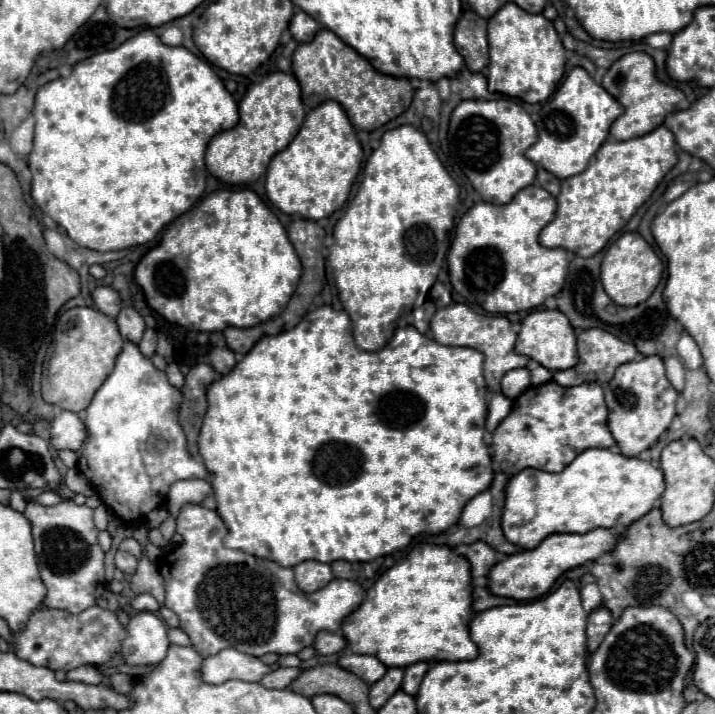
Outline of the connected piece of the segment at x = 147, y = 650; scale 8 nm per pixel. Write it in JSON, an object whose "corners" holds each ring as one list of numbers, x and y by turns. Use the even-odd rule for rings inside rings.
{"corners":[[149,611,133,615,127,623,127,639,121,657,129,665,155,665,165,659,169,649,167,625,161,617]]}

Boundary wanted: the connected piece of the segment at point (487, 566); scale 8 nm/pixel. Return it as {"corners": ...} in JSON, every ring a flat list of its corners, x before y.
{"corners":[[477,541,473,545,469,545,465,557,469,559,471,567,473,567,473,577,483,577,489,575,491,567,497,563,497,551,491,549,487,543]]}

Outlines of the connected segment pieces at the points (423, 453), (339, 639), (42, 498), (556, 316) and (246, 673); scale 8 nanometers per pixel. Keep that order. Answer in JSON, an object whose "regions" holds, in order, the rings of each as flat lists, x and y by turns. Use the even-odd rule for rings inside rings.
{"regions":[[[317,307,313,311,309,311,305,315,305,319,293,329,293,331,283,331,275,337,265,337,261,339,247,355,241,363,235,365,235,369,223,377,221,381,215,381,209,391,207,391,207,401,209,401,209,409,205,413,205,419,203,419,203,427,201,427,201,433,199,433,199,453,205,461,205,467,207,471,211,473,211,485,213,485,213,491,215,491,215,499,217,499,217,513,221,515,221,519,225,521,229,533,225,537,225,545,229,549,241,549,249,555,255,555,255,557,261,557,261,559,269,559,269,561,275,561,283,567,295,567,297,563,301,561,307,561,307,559,315,559,315,561,321,561,321,563,333,563,337,559,343,559,343,561,353,562,368,562,373,561,375,557,381,557,381,555,389,555,393,551,401,551,405,549,411,539,415,535,421,535,421,533,441,533,445,529,449,529,451,525,455,525,461,517,461,511,465,507,465,503,469,499,473,499,477,493,489,489,491,481,493,481,493,469,491,469,491,455,487,451,487,445,483,441,483,433,485,433,485,419,487,419,487,401,485,401,485,395,487,395,487,387,485,387,485,379,483,379,483,355,481,351,473,349,473,347,449,347,449,345,441,345,437,343,435,339,419,333,413,325,409,327,401,327,395,331,393,339,389,345,385,345,379,353,369,353,369,351,359,351,353,343,353,337,351,337,351,321,349,321,349,315,345,311,335,311,331,307],[413,369,425,369,423,375,413,375]],[[321,631,315,639,315,649,319,655,331,655,343,651,347,645,345,637,341,633,331,633,331,631]],[[45,491,45,493,37,495,37,497,33,497,31,501,41,503,41,505,57,505,57,503,61,503,63,499,61,499,61,495,57,495,55,491]],[[539,309,529,313,523,323,521,331,517,335,515,351,521,355,527,355,541,363,549,371,561,371,577,365,577,345,575,345,575,331,569,323,569,319,561,311,549,311,549,309]],[[225,649,213,657,207,657,201,667,205,683,213,685,225,683,229,679,261,681,269,671,271,667,265,665,259,657,241,653,237,649]]]}

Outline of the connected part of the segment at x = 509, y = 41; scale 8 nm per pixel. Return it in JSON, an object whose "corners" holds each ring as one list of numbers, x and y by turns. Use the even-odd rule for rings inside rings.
{"corners":[[505,3,505,7,489,19,487,41,491,63,486,77,491,93,497,91,525,103,541,103,559,87,565,73,566,49,553,23,543,15,531,15,515,3]]}

